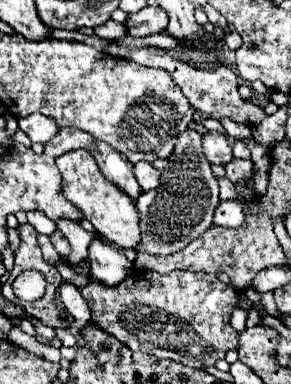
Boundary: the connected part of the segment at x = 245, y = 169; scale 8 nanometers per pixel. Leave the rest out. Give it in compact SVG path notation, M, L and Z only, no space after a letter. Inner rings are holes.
M232 158L232 162L228 162L228 166L224 166L224 168L226 168L226 176L228 176L232 182L238 182L238 180L242 180L242 178L254 168L254 164L252 164L252 160Z

